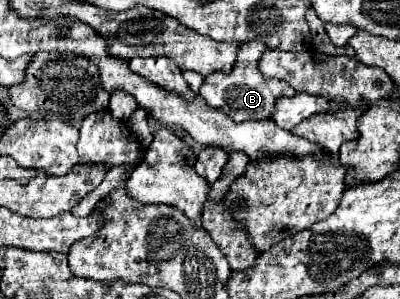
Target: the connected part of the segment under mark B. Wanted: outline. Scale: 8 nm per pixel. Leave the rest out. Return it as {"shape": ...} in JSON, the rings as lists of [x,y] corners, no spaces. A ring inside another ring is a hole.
{"shape":[[[257,40],[243,42],[231,74],[213,72],[205,78],[205,82],[199,90],[199,94],[205,98],[205,102],[209,106],[221,106],[225,110],[225,114],[235,116],[235,120],[265,120],[265,118],[271,118],[271,114],[275,112],[277,100],[283,98],[283,96],[293,96],[295,90],[287,82],[267,80],[267,78],[261,76],[259,68],[257,68],[257,60],[265,52],[265,48],[267,46],[263,42],[257,42]]]}

